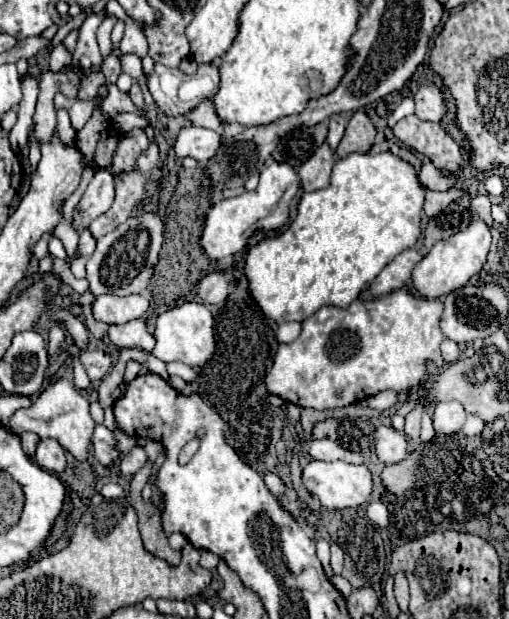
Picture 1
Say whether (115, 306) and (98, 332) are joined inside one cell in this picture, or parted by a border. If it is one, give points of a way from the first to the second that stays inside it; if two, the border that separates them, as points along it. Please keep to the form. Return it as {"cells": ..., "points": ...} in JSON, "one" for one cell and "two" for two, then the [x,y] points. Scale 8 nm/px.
{"cells":"two","points":[[92,305],[92,313],[94,314],[96,321],[110,324]]}

